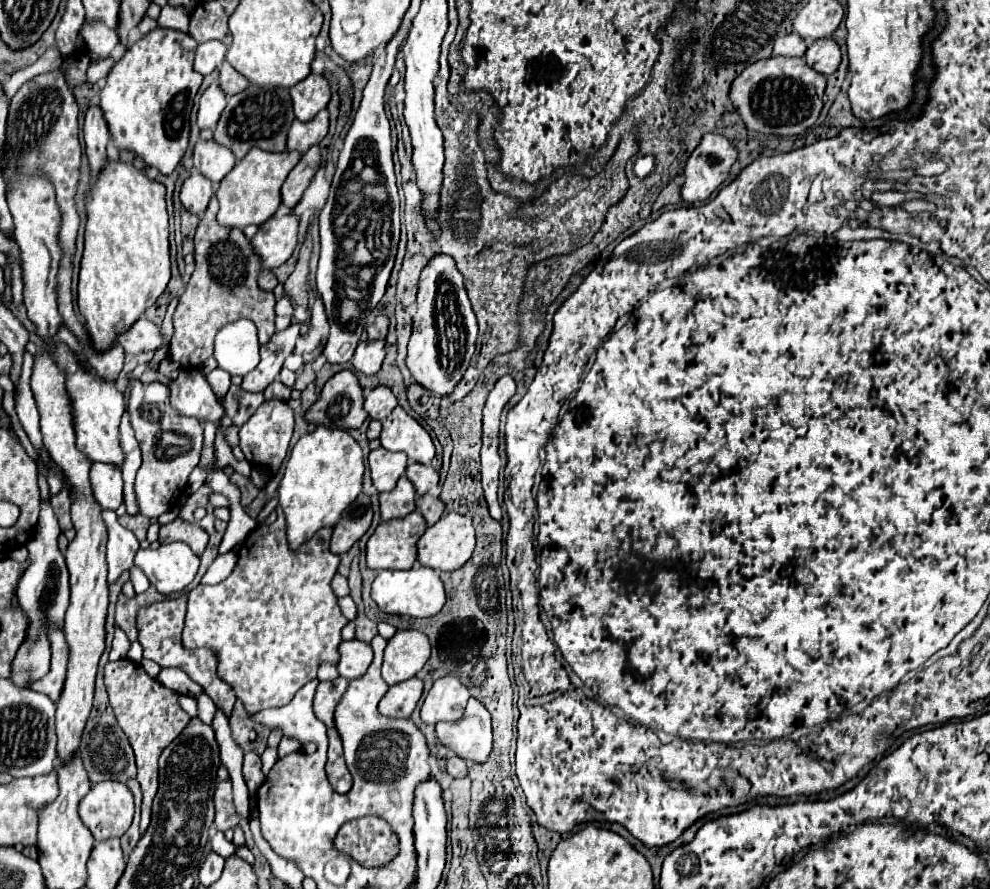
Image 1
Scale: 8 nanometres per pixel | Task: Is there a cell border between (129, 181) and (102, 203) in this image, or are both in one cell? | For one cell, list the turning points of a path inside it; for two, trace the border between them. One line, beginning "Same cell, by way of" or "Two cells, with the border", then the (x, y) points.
Same cell, by way of (109, 191)

